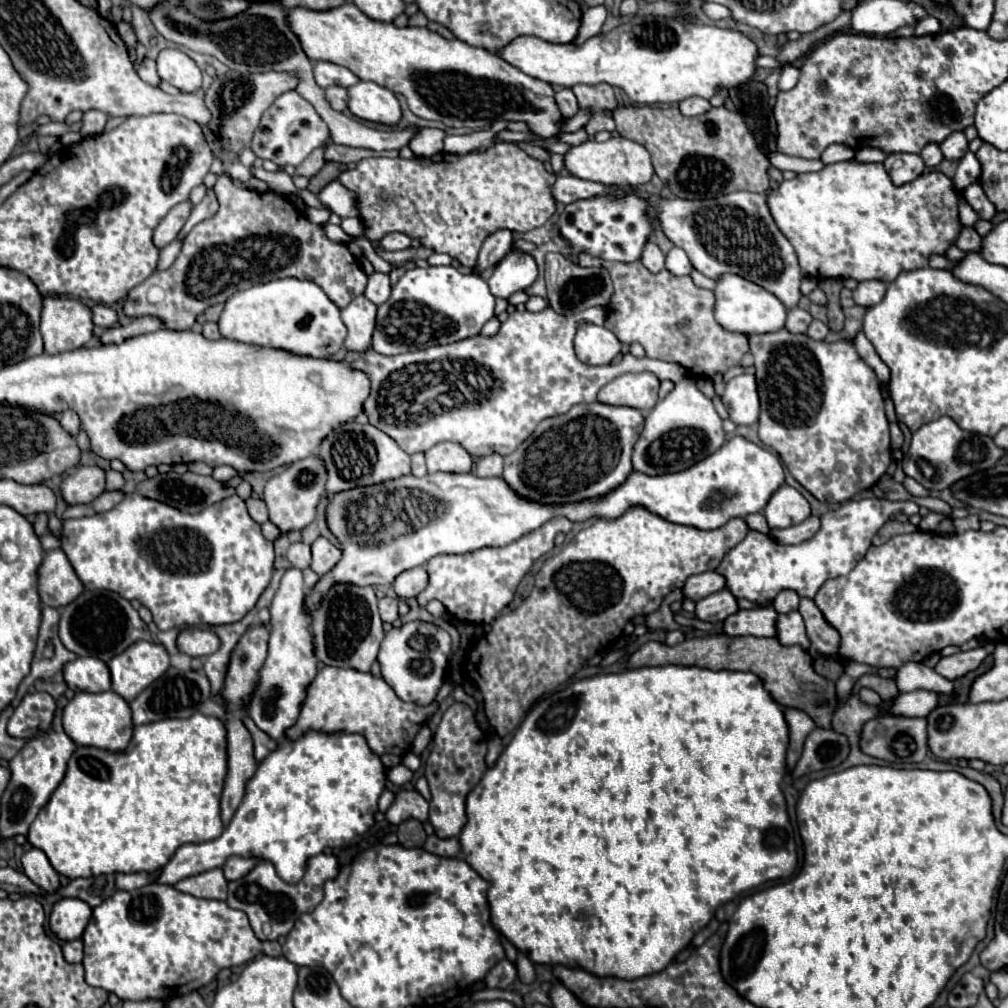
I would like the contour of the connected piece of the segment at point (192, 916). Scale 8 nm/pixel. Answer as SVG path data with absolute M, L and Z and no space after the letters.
M150 883L134 891L116 891L92 913L92 919L82 935L84 939L84 969L86 983L100 987L108 993L118 995L122 1001L142 1001L142 999L172 999L188 995L208 985L216 973L224 967L244 965L252 961L258 953L280 957L282 949L278 941L260 941L244 911L228 907L224 901L198 899L188 893L176 891L172 885Z

